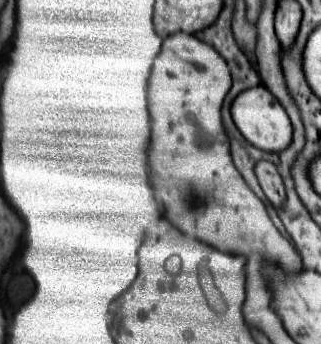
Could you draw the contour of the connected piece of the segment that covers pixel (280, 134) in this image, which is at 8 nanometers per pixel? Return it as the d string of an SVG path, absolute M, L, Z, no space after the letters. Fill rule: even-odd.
M255 86L255 88L243 90L231 104L231 116L233 116L233 122L239 128L239 132L245 136L245 140L255 144L261 150L279 152L279 150L287 148L287 144L291 142L291 132L293 132L291 122L285 114L283 106L279 104L279 100L265 86Z

